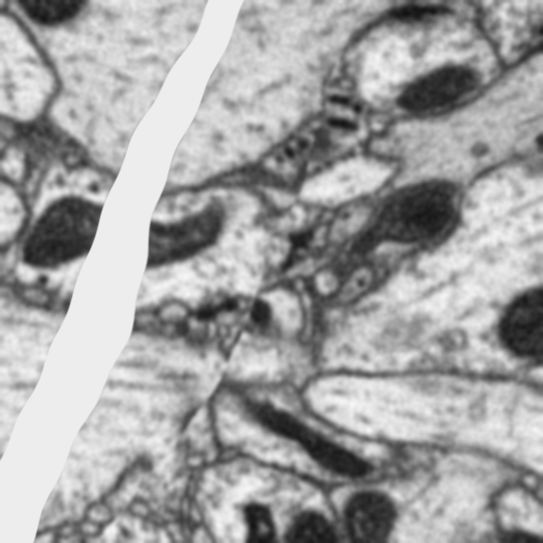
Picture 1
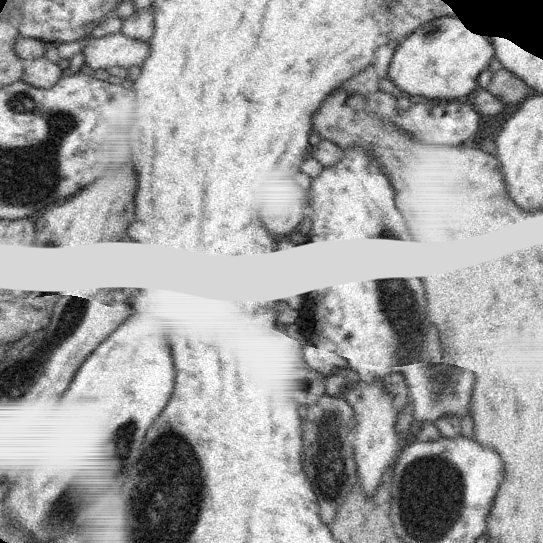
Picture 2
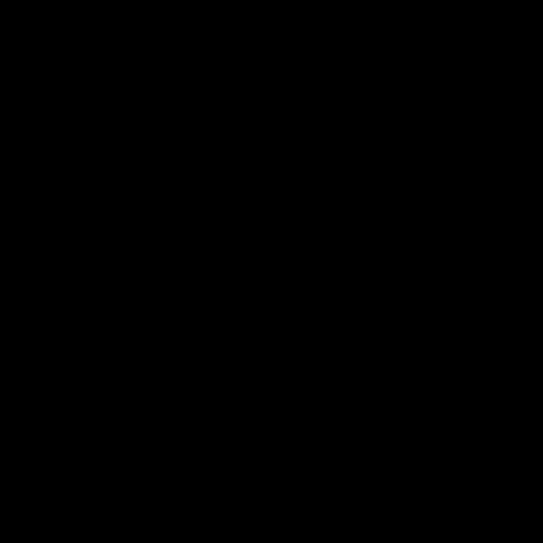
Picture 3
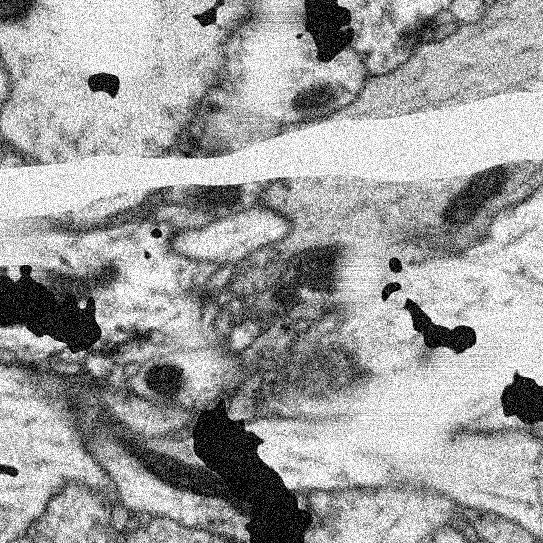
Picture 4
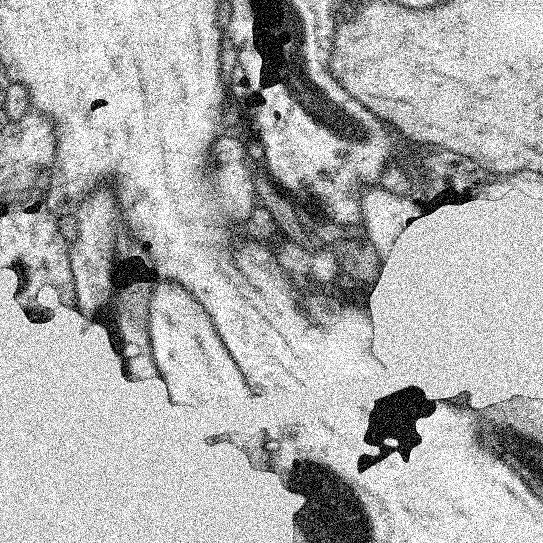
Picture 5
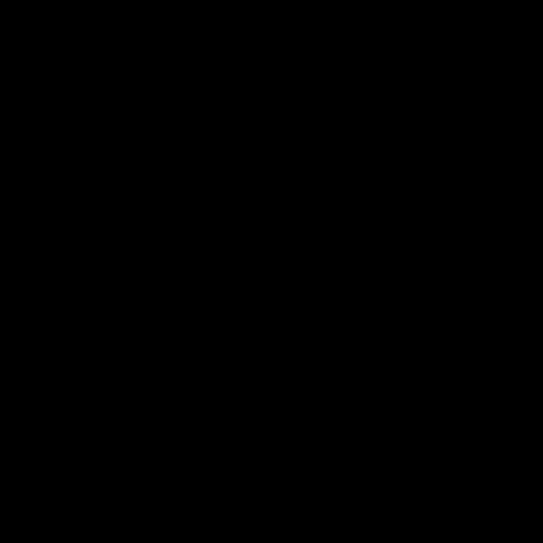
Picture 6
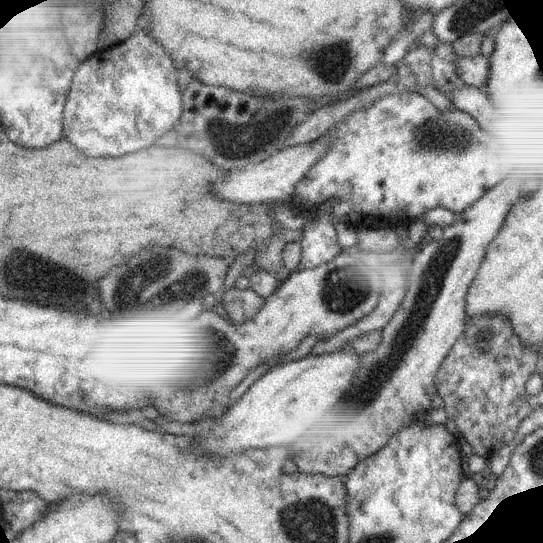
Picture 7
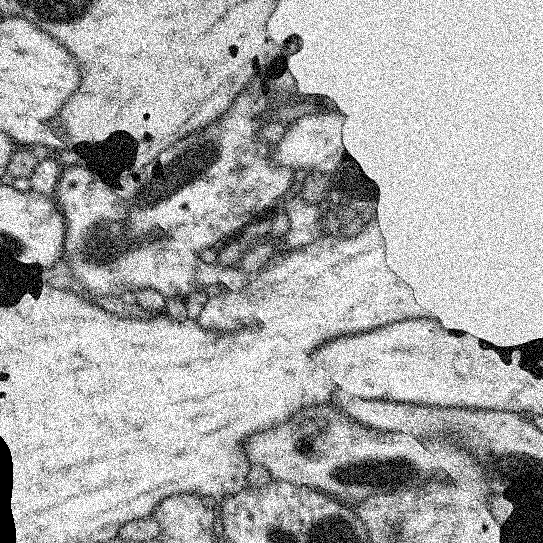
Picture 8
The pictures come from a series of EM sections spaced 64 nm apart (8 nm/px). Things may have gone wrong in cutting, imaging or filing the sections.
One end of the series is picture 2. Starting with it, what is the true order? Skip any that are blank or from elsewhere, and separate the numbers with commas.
2, 8, 5, 1, 4, 7

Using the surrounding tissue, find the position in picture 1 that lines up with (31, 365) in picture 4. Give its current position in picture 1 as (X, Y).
(58, 310)

